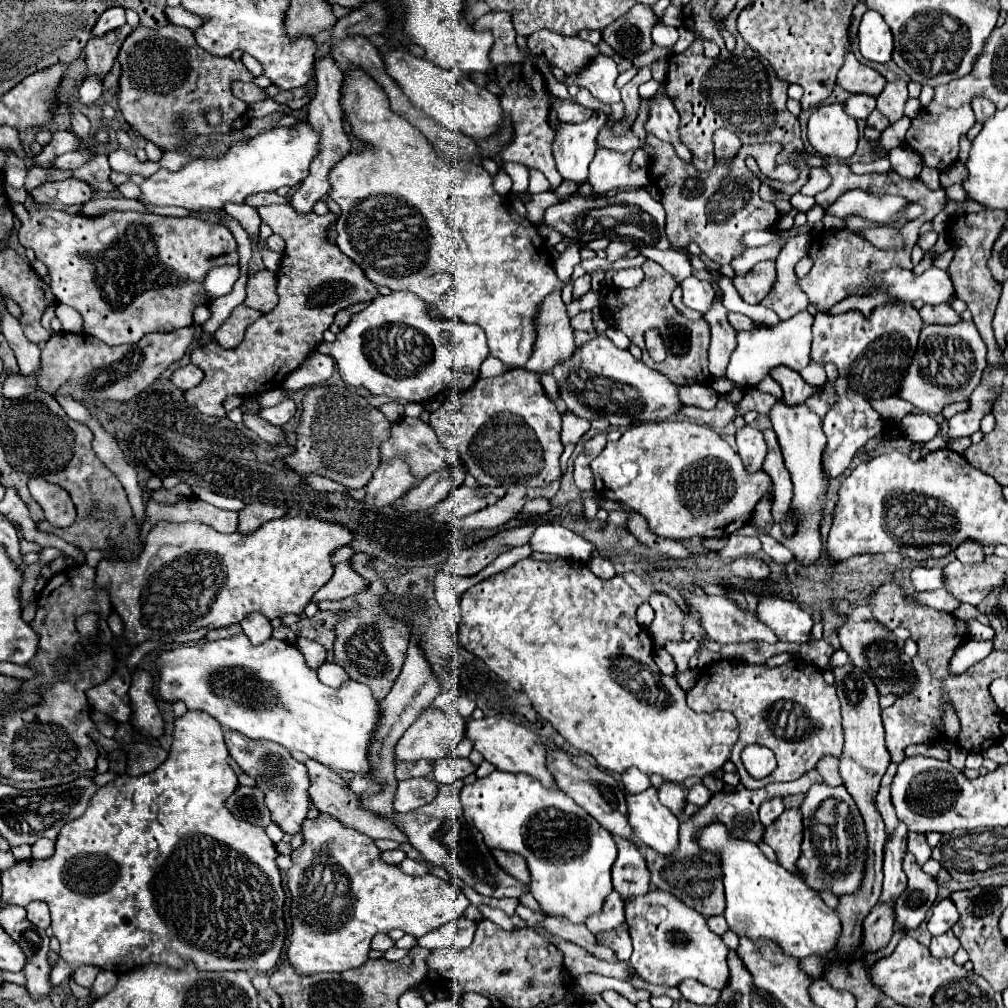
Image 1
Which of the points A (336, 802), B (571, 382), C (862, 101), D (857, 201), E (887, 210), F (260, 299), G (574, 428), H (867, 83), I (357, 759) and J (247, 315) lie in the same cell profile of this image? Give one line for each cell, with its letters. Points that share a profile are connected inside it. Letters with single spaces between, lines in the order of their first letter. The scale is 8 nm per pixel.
A
B
C
D E
F
G
H
I
J

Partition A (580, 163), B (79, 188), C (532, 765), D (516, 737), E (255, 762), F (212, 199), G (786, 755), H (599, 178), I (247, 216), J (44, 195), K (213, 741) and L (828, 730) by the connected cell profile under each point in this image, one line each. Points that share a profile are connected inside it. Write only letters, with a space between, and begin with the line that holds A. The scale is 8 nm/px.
A
B J
C D
E
F
G L
H
I
K

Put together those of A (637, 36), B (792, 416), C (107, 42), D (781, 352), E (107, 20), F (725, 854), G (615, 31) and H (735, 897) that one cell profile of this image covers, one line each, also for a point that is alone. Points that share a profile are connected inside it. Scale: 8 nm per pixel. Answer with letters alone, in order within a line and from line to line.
A G
B
C
D
E
F H

